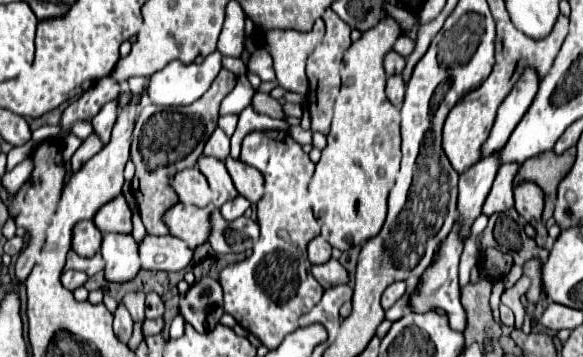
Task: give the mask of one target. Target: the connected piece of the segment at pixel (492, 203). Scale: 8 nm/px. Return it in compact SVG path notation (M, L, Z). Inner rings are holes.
M503 164L499 168L499 176L495 178L495 184L483 204L483 214L491 216L495 212L505 212L513 208L513 178L519 172L519 164Z

